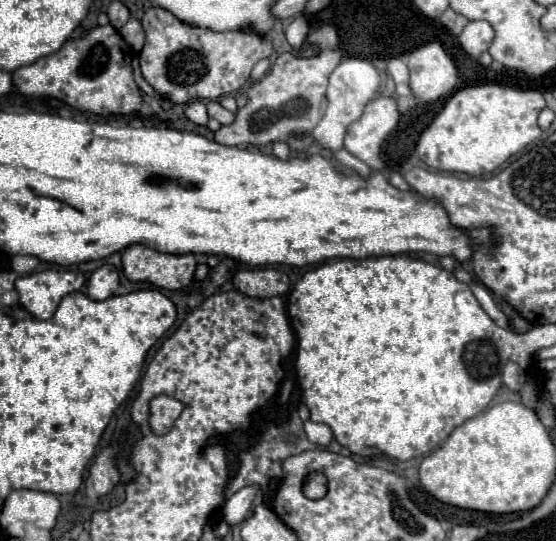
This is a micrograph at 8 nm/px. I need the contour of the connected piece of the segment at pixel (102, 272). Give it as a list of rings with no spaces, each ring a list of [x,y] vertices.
[[[102,265],[92,273],[88,281],[88,297],[94,301],[104,301],[118,293],[118,271],[114,265]]]

